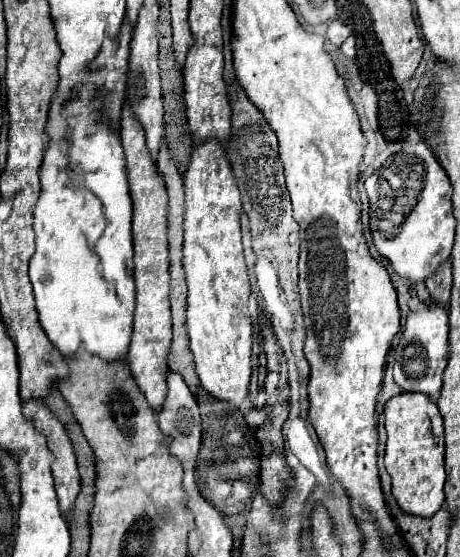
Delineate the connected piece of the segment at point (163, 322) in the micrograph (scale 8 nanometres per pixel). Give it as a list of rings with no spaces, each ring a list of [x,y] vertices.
[[[127,104],[121,116],[121,144],[127,160],[127,180],[133,198],[133,278],[135,278],[135,318],[127,362],[133,378],[139,382],[147,402],[159,410],[165,400],[167,352],[171,344],[171,310],[169,310],[169,258],[167,258],[167,194],[161,174],[153,164],[139,122]]]

